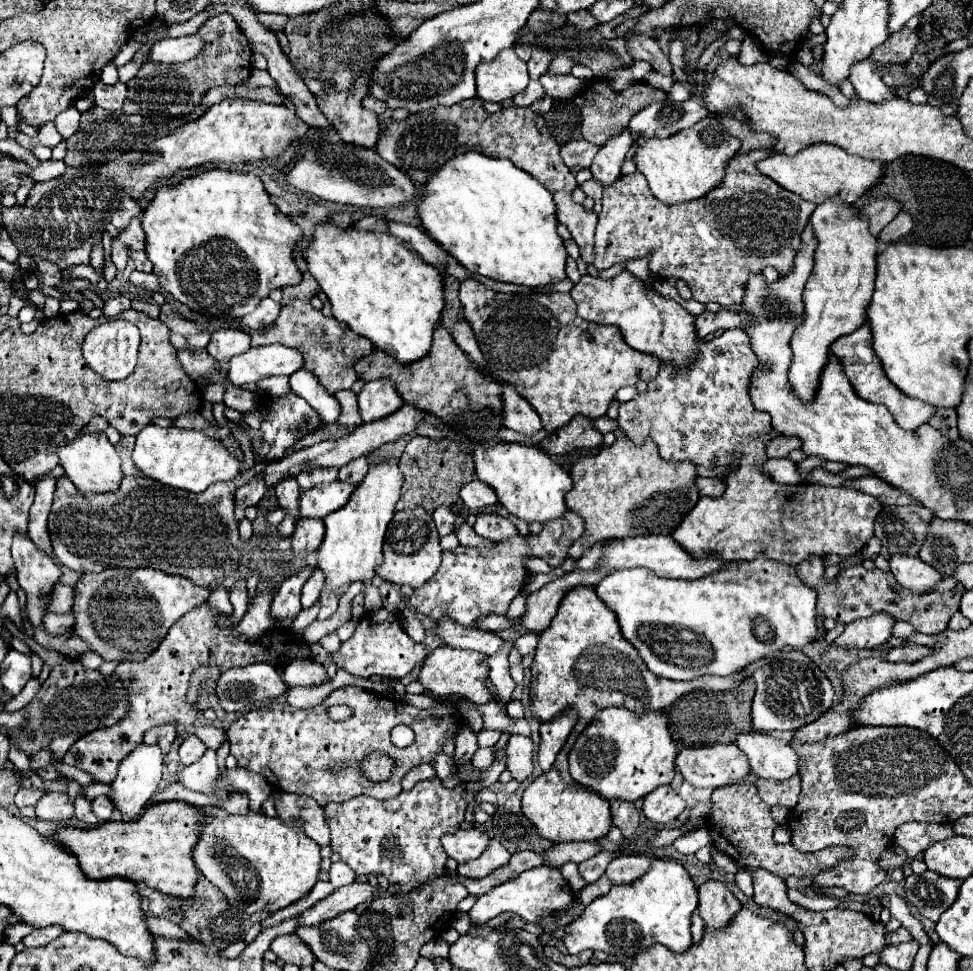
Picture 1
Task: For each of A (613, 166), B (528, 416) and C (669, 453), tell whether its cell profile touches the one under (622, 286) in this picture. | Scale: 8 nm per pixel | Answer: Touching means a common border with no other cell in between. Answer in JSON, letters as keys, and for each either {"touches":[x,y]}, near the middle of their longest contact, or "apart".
{"A":"apart","B":"apart","C":{"touches":[691,359]}}

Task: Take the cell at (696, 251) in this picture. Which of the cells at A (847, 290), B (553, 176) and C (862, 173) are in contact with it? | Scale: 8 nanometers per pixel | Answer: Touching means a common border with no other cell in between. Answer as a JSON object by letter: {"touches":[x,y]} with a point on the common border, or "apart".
{"A":{"touches":[812,213]},"B":{"touches":[593,238]},"C":{"touches":[781,185]}}

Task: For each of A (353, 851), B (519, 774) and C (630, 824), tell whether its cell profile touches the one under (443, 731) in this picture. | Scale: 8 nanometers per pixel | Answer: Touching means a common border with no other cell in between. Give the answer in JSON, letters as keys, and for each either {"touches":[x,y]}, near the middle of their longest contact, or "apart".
{"A":{"touches":[361,795]},"B":"apart","C":"apart"}

